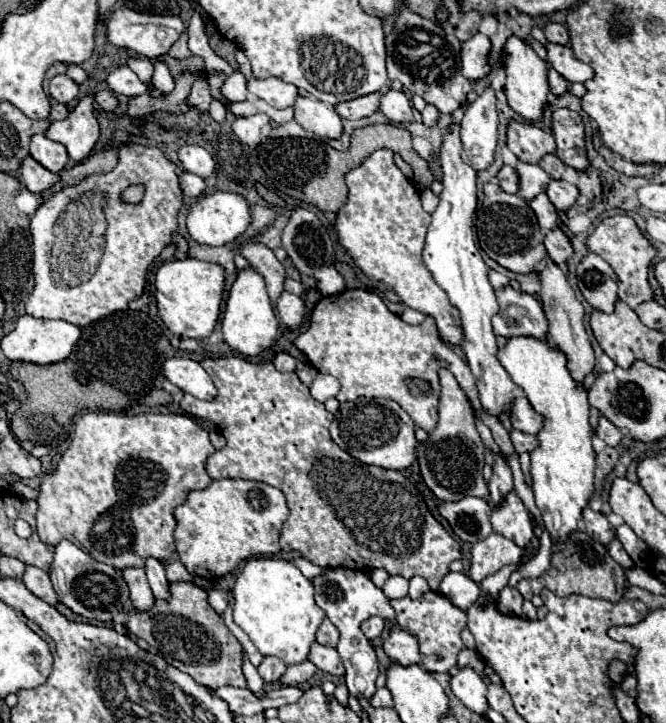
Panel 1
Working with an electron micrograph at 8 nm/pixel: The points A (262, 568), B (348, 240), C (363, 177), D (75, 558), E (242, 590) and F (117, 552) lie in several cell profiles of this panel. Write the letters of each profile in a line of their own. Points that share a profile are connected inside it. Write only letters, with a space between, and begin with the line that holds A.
A E
B C
D
F

